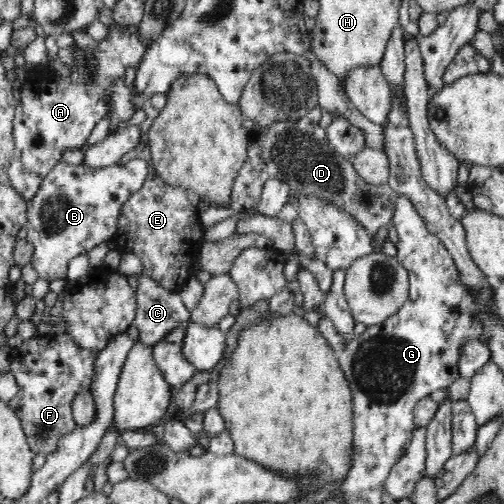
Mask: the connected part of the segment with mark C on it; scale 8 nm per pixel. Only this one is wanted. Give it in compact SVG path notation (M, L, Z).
M140 273L137 279L137 309L133 322L139 331L138 340L152 347L161 342L176 326L189 322L190 311L178 293L164 291L144 273Z

